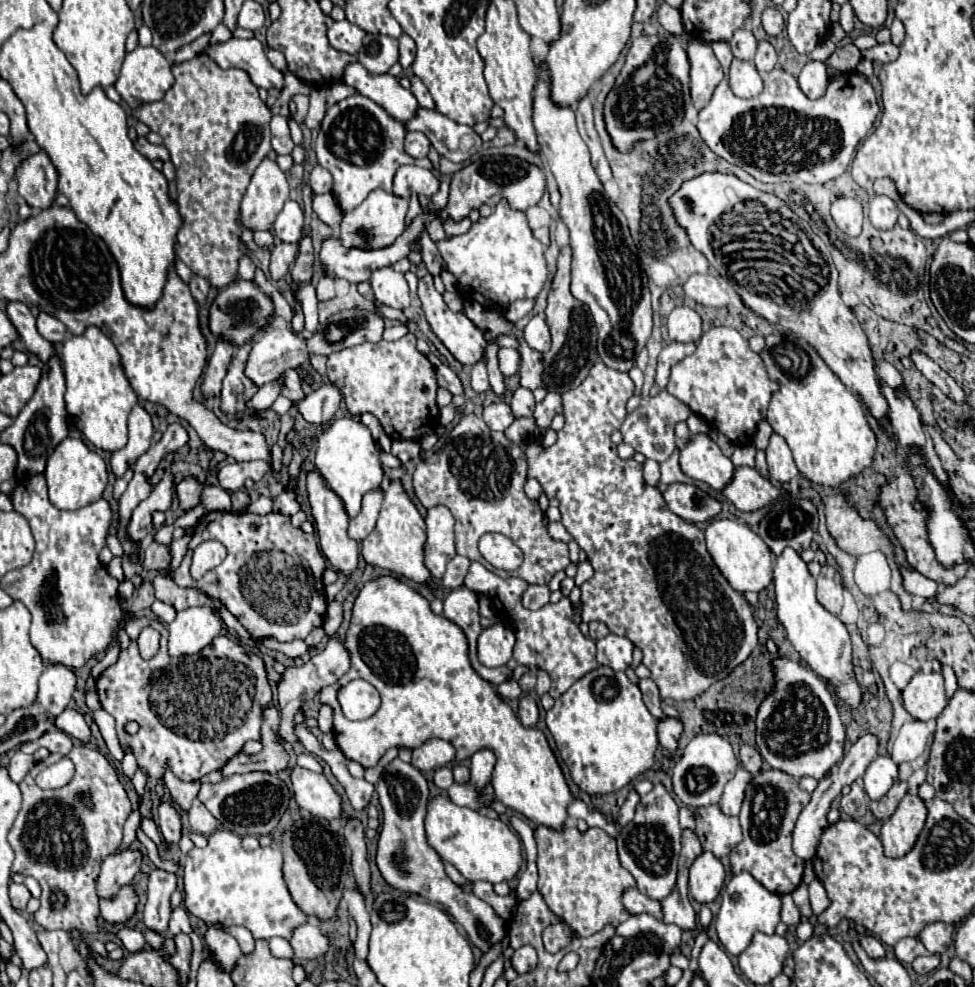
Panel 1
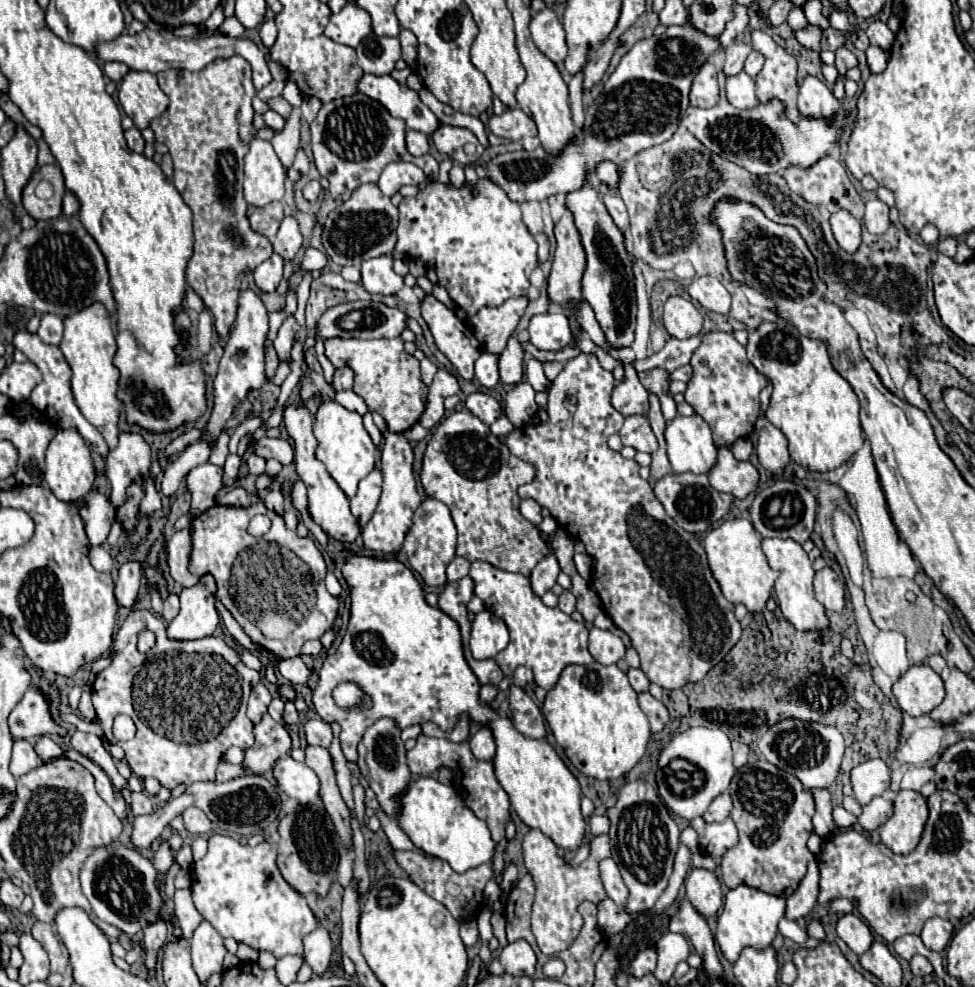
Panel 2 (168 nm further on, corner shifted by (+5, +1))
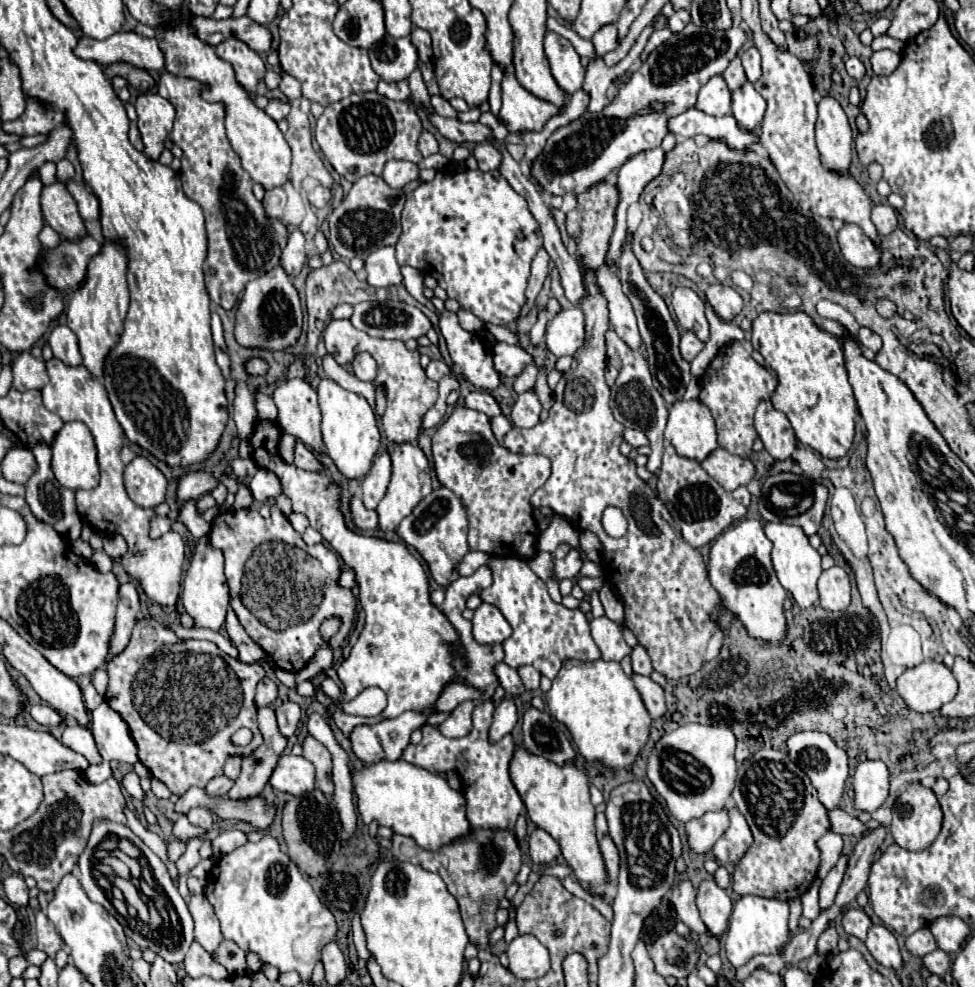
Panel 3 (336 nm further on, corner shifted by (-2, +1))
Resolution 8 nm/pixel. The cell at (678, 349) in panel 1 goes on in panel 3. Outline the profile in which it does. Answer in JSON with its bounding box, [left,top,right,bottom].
[680,331,704,361]

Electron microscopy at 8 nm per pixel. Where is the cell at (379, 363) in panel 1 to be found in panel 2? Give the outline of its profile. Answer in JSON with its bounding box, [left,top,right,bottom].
[325,337,427,433]

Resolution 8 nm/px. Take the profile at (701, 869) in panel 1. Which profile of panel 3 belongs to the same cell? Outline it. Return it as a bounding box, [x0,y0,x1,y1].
[698,879,732,937]

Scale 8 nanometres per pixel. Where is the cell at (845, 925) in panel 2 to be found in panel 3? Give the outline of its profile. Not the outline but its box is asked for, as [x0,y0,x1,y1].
[842,907,872,941]

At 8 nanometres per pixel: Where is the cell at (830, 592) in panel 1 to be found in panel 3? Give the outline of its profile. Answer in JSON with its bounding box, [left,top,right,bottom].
[818,565,850,611]

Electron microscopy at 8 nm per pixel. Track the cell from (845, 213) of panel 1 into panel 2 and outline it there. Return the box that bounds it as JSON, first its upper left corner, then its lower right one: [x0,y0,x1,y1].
[831,209,861,253]

